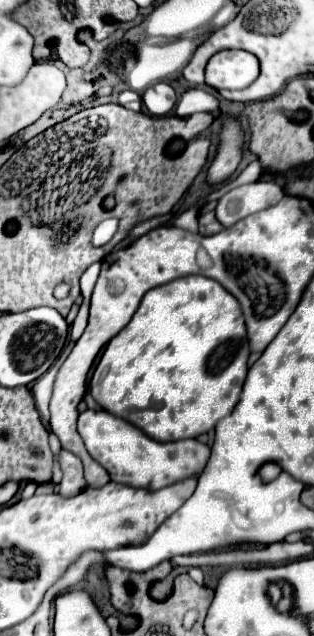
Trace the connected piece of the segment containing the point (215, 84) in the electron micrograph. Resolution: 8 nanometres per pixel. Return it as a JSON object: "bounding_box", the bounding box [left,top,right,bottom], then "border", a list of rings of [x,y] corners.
{"bounding_box":[205,50,259,90],"border":[[[221,50],[205,66],[205,84],[215,90],[241,90],[259,76],[259,62],[245,50]]]}

